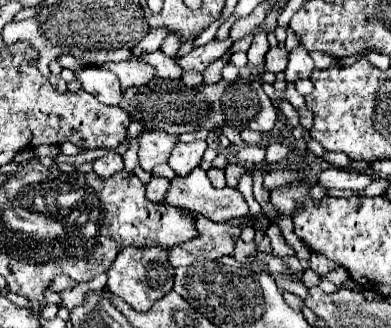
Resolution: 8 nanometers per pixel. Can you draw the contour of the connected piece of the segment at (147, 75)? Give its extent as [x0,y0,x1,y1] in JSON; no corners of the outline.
[104,60,156,88]

